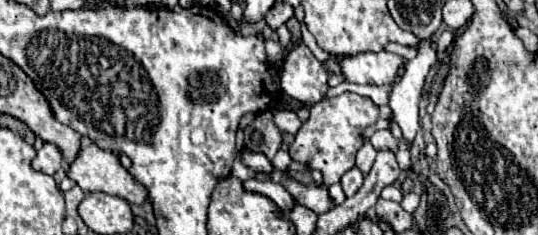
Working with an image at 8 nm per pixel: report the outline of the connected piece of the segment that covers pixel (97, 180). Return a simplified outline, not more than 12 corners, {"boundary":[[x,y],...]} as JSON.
{"boundary":[[84,145],[66,173],[84,191],[136,205],[146,189],[118,155]]}

